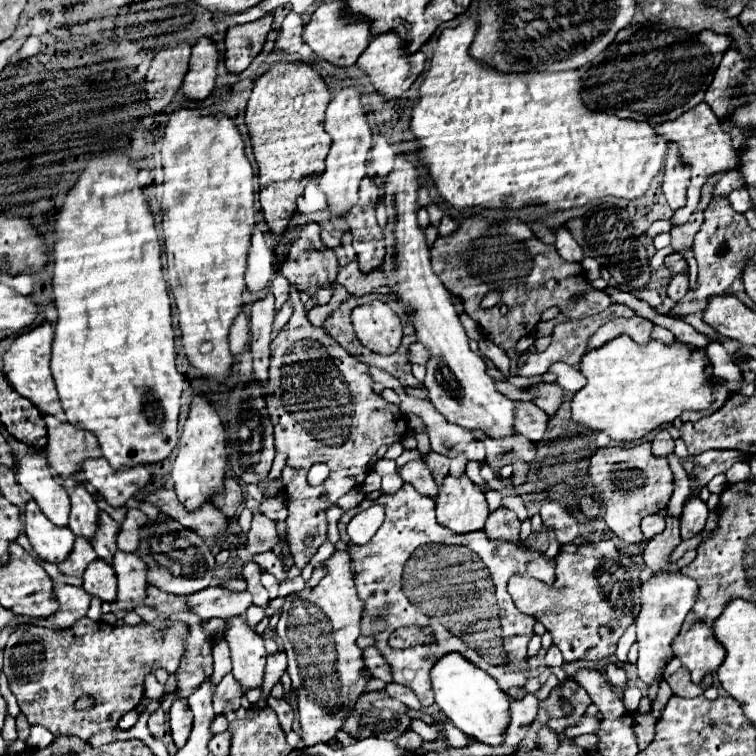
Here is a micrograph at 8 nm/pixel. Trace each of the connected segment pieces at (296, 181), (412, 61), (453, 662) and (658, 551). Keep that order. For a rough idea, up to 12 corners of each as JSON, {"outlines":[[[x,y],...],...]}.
{"outlines":[[[312,65],[254,81],[246,125],[266,223],[322,173],[330,89]],[[398,33],[370,39],[358,65],[378,93],[400,99],[424,71]],[[462,653],[430,669],[440,711],[500,745],[508,695]],[[664,515],[666,529],[654,535],[642,553],[647,581],[658,569],[674,569],[668,555],[682,541],[680,517]]]}

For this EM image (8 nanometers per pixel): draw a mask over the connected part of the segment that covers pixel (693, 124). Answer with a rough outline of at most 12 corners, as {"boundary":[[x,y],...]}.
{"boundary":[[708,103],[656,125],[680,145],[692,167],[686,205],[672,219],[682,225],[698,207],[700,189],[740,159]]}

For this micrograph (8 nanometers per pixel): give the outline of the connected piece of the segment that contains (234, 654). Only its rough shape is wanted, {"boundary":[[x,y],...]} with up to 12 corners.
{"boundary":[[242,617],[226,619],[232,675],[260,687],[262,637]]}

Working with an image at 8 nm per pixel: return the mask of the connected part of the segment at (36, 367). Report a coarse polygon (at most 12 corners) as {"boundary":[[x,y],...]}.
{"boundary":[[52,325],[12,337],[10,385],[42,413],[66,421],[50,375]]}

